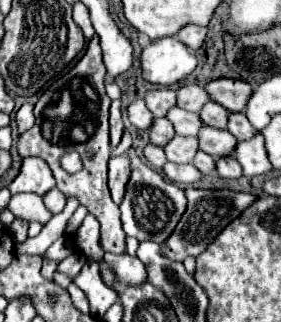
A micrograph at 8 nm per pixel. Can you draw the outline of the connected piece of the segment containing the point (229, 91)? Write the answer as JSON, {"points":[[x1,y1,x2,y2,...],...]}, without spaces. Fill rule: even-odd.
{"points":[[219,77,205,85,205,91,211,99,215,99,219,105,223,105,229,111,243,111,247,97,251,95,253,87,239,79,227,79]]}

